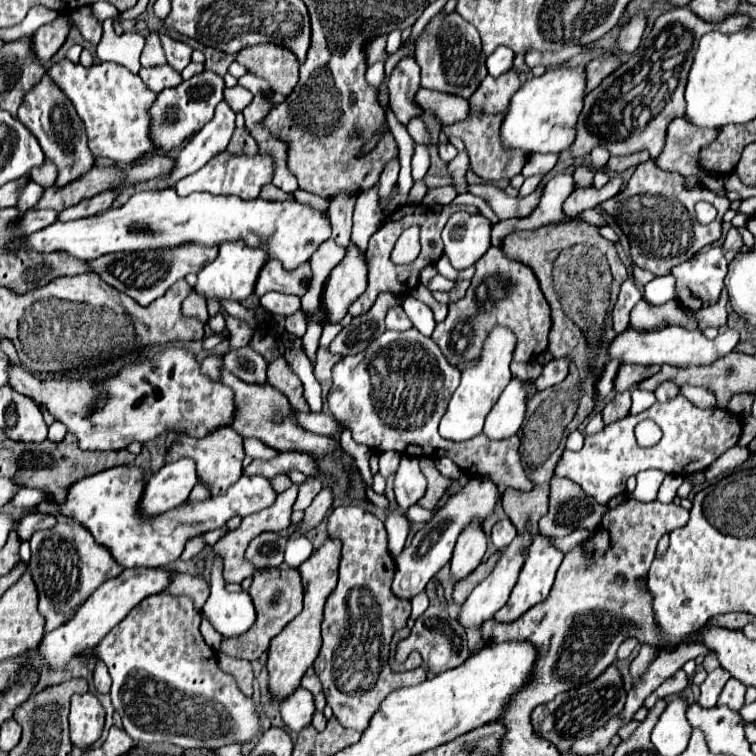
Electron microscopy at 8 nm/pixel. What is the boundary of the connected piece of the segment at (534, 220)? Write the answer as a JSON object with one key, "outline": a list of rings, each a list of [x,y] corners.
{"outline":[[[560,174],[554,176],[552,180],[546,182],[542,200],[538,208],[532,212],[528,218],[510,218],[502,220],[492,228],[492,244],[502,246],[504,238],[516,230],[534,230],[540,228],[548,222],[564,222],[564,212],[562,204],[568,198],[568,194],[574,190],[574,178],[570,174]]]}

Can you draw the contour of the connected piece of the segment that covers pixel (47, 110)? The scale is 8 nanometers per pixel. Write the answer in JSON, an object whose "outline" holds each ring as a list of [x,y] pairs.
{"outline":[[[42,76],[42,80],[24,96],[20,108],[18,108],[18,120],[30,128],[30,132],[38,138],[46,158],[50,158],[58,166],[58,180],[56,184],[68,184],[70,180],[76,180],[78,176],[86,174],[92,164],[94,156],[86,144],[86,132],[84,124],[78,118],[72,102],[66,98],[66,94],[52,82],[50,76]]]}

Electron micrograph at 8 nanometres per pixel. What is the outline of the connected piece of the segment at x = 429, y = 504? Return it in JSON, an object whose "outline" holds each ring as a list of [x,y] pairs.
{"outline":[[[424,464],[422,472],[424,472],[426,480],[428,480],[428,490],[426,490],[426,496],[420,500],[420,506],[426,508],[426,510],[436,510],[438,500],[446,494],[446,490],[448,490],[448,486],[450,486],[452,480],[444,478],[436,470],[436,466],[432,466],[432,464]]]}

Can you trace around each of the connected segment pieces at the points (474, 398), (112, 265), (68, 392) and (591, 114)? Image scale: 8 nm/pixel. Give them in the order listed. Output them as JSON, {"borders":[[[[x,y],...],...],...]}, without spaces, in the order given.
{"borders":[[[[496,326],[488,334],[476,362],[470,364],[470,368],[462,372],[460,386],[456,388],[456,392],[454,392],[450,404],[448,404],[448,410],[446,410],[446,414],[440,422],[440,434],[444,438],[460,442],[460,440],[472,438],[472,436],[482,432],[482,426],[484,426],[484,420],[486,420],[488,412],[492,410],[492,406],[496,404],[496,400],[500,398],[500,394],[508,386],[508,382],[512,380],[510,362],[512,362],[514,348],[516,348],[516,336],[508,328]]],[[[194,242],[184,244],[186,248],[168,248],[168,250],[144,250],[144,252],[118,252],[118,254],[106,254],[98,260],[88,262],[94,272],[106,280],[112,288],[128,294],[132,300],[136,300],[140,306],[148,306],[156,298],[160,298],[176,280],[184,278],[188,272],[198,272],[204,264],[212,262],[218,256],[218,248],[212,246],[198,246]]],[[[166,346],[144,362],[126,364],[118,374],[104,380],[46,378],[40,380],[24,368],[10,366],[10,386],[46,408],[78,438],[80,450],[124,450],[132,442],[148,442],[172,430],[192,438],[204,438],[220,426],[234,422],[234,392],[210,380],[188,348]]],[[[686,6],[662,14],[644,38],[642,48],[626,62],[622,62],[616,72],[612,72],[606,80],[602,80],[598,88],[586,96],[582,116],[578,118],[578,136],[570,148],[574,156],[586,158],[592,148],[604,146],[612,156],[648,150],[650,158],[658,162],[658,156],[666,142],[668,124],[686,112],[684,88],[698,48],[698,40],[712,30],[726,34],[738,32],[742,28],[745,30],[751,21],[749,16],[733,15],[722,22],[706,22]]]]}

